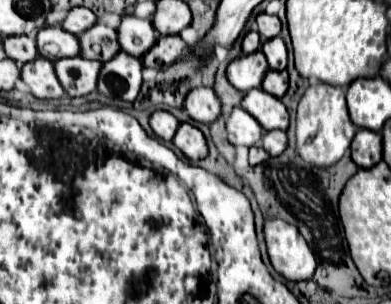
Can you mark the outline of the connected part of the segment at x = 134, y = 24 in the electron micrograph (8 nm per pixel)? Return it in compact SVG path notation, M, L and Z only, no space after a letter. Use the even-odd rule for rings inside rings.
M123 16L119 26L119 44L127 54L143 58L151 46L155 46L159 34L151 20L143 20L137 16Z

